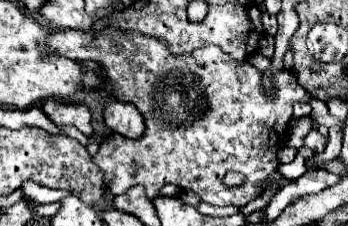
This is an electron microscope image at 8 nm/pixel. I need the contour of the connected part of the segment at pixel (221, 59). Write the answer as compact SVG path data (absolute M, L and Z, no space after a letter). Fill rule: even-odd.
M104 27L94 39L90 31L52 31L48 35L48 47L54 55L62 55L74 61L98 61L110 83L110 91L116 101L132 103L146 121L146 131L140 139L126 139L120 135L110 137L100 145L100 151L92 157L94 163L104 171L104 183L112 195L120 195L134 185L142 185L150 199L156 197L158 189L172 183L178 189L188 189L200 195L204 203L216 207L244 207L258 197L258 183L268 179L278 167L276 155L284 145L284 129L292 117L292 105L296 101L310 101L308 91L298 85L292 71L282 69L274 79L274 97L266 95L260 79L262 73L248 61L236 61L228 53L220 51L216 45L204 45L192 53L174 55L164 45L164 39L144 35L140 31L122 31L116 27ZM228 171L240 171L246 181L244 187L224 187L220 183L222 175Z

